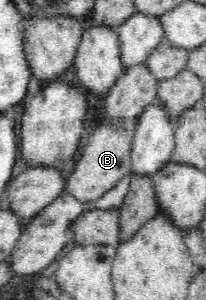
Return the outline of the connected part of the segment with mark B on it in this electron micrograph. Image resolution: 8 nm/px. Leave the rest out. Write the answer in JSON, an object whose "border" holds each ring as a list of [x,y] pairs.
{"border":[[[106,115],[98,128],[89,136],[80,159],[76,161],[74,170],[65,181],[65,193],[82,202],[95,202],[100,199],[106,192],[112,190],[118,181],[133,171],[131,163],[133,131],[122,128],[116,129],[107,119]]]}

